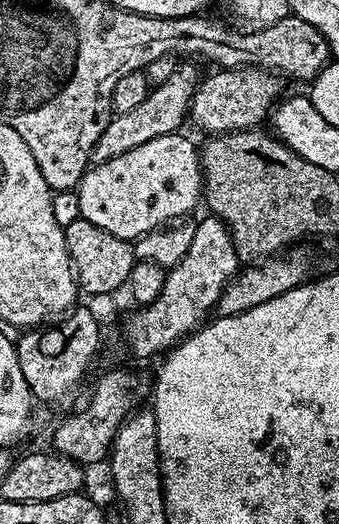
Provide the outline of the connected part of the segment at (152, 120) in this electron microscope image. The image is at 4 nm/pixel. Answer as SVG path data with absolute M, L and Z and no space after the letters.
M181 64L161 85L154 87L143 103L135 106L135 110L127 110L116 115L110 121L110 128L101 135L99 142L93 147L91 157L93 164L102 164L113 156L123 154L135 146L141 146L143 142L149 142L151 138L171 136L178 131L177 128L191 112L193 95L199 87L197 68L193 64Z

